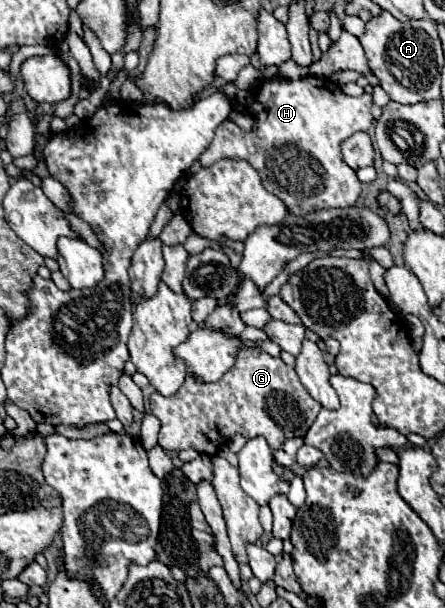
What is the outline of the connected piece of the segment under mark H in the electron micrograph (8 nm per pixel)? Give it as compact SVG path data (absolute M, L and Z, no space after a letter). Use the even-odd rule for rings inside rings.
M274 77L264 81L262 87L270 87L268 93L262 97L262 105L260 109L250 105L248 111L254 117L254 129L252 131L244 131L240 129L234 121L226 119L218 125L214 141L210 143L210 147L200 155L200 165L202 167L210 167L214 161L222 159L222 157L236 157L236 159L244 159L248 161L258 175L262 177L262 185L274 193L292 215L306 215L306 213L316 213L318 209L346 209L350 205L356 203L358 195L360 195L360 181L354 173L354 169L350 169L340 155L340 143L350 137L356 131L368 131L374 123L372 115L370 115L370 107L372 107L372 97L370 93L364 93L360 97L348 97L346 93L342 93L342 89L330 81L330 79L322 79L322 77L302 77L298 81L286 79L286 77Z

